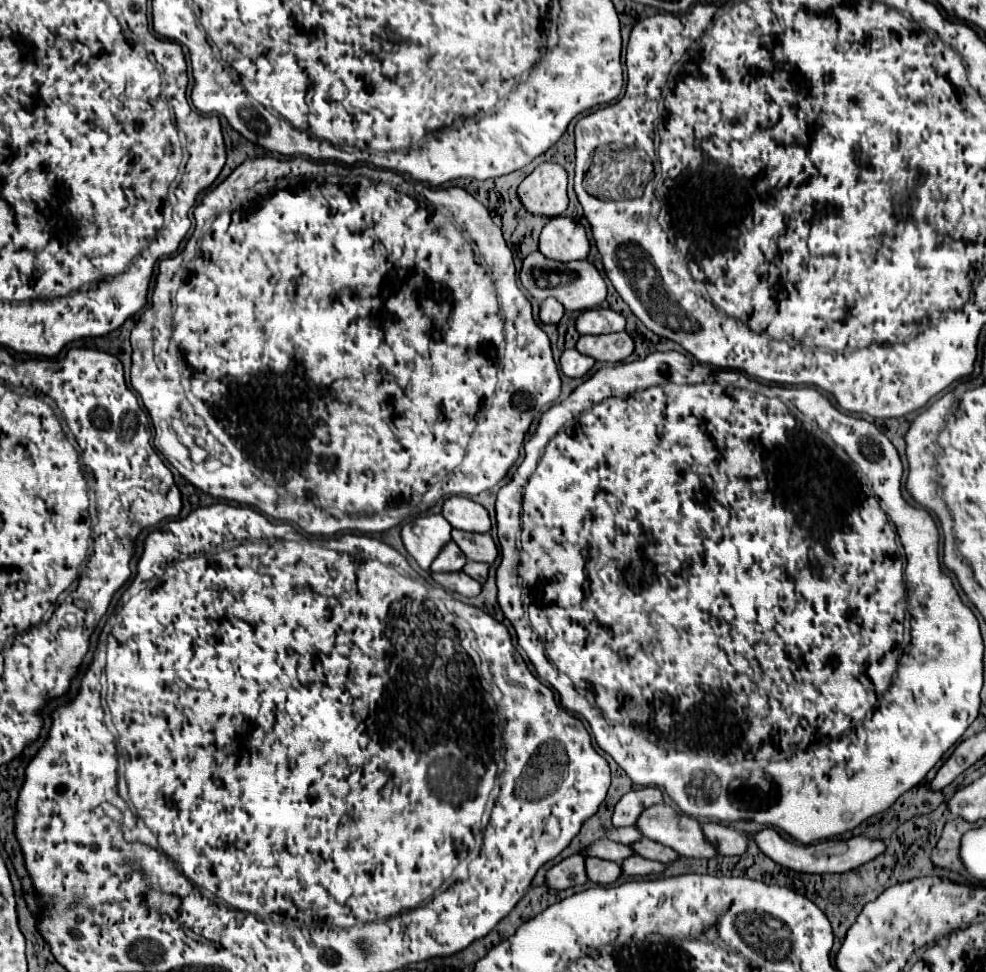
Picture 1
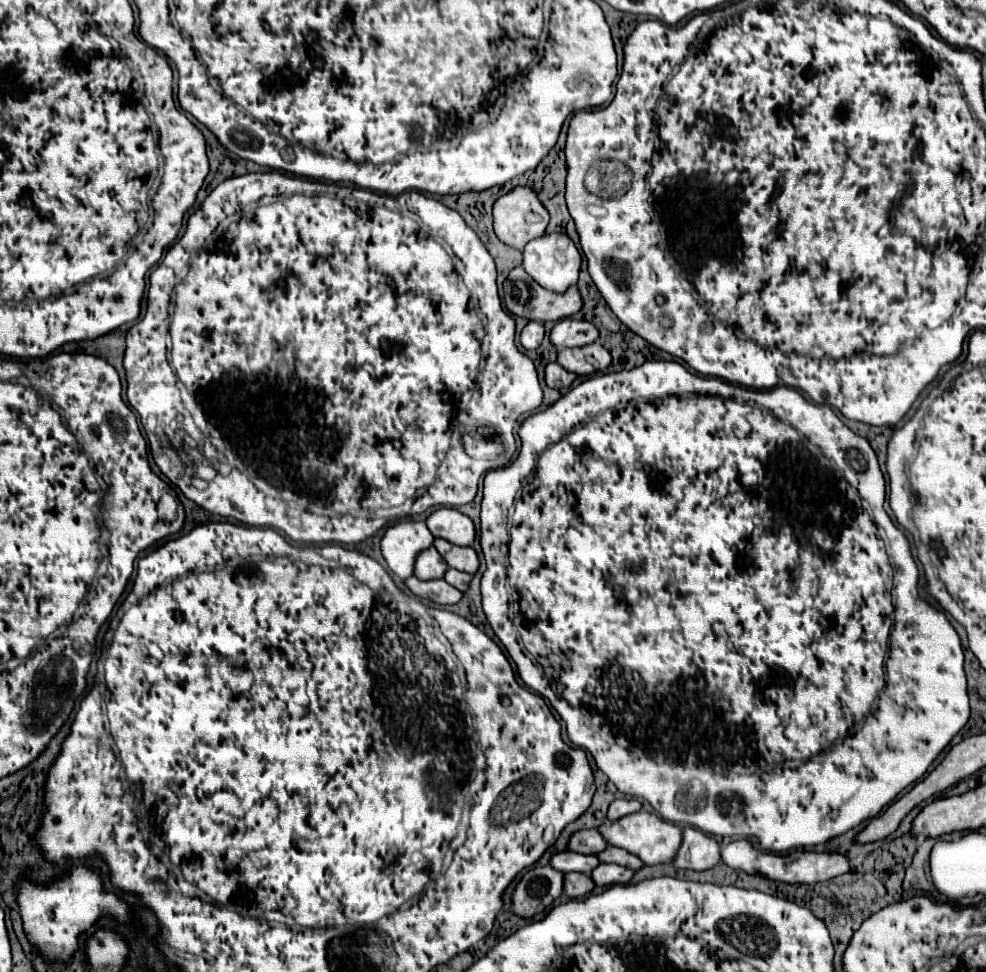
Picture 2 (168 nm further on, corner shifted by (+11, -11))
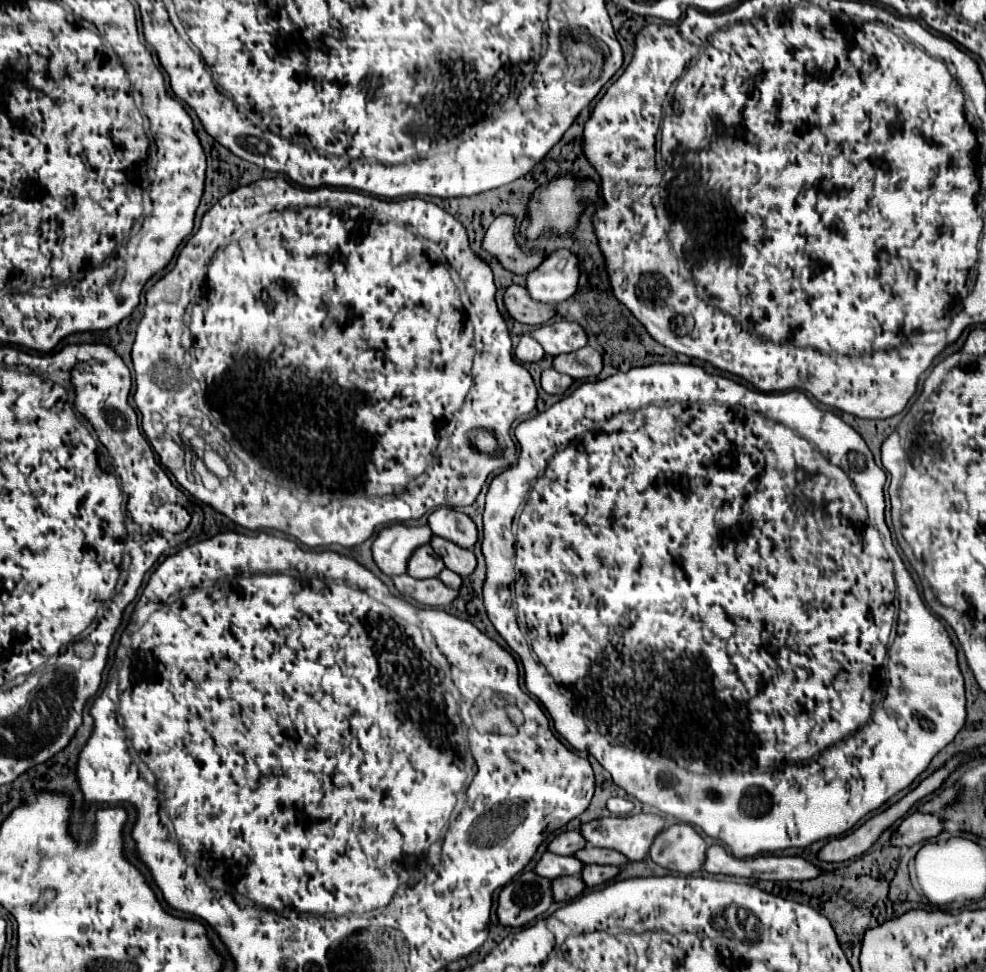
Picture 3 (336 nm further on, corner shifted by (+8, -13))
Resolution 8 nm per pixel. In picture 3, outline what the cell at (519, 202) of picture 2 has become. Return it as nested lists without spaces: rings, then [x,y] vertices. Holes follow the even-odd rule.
[[[509,213],[499,215],[485,233],[483,249],[495,255],[511,273],[527,275],[543,261],[541,249],[525,249],[515,241],[515,217]]]

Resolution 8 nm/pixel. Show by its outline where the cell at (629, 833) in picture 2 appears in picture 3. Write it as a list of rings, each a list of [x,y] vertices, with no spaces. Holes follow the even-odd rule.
[[[633,815],[633,817],[603,817],[603,819],[595,819],[589,821],[581,827],[583,837],[587,839],[587,843],[595,845],[595,847],[607,847],[607,849],[615,849],[623,855],[627,855],[629,861],[643,861],[649,855],[649,849],[655,841],[655,837],[667,827],[667,821],[661,815]]]

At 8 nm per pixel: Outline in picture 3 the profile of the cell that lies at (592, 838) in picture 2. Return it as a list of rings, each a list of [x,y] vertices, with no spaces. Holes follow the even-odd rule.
[[[567,831],[557,835],[551,843],[549,843],[549,851],[559,853],[559,855],[575,855],[577,851],[581,851],[587,845],[585,837],[579,835],[579,831]]]

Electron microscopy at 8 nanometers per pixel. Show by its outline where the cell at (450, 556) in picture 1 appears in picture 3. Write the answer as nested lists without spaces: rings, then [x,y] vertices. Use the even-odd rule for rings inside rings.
[[[423,545],[411,555],[407,573],[415,579],[429,579],[429,577],[439,577],[443,569],[445,565],[439,559],[439,555],[435,555],[435,551],[429,545]]]

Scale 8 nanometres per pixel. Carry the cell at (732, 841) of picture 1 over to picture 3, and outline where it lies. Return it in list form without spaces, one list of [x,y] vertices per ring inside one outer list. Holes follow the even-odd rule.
[[[677,823],[657,835],[649,857],[665,869],[691,875],[703,869],[707,843],[691,825]]]

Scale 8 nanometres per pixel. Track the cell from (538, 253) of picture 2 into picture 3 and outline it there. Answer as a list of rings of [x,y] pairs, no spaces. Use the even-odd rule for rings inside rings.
[[[569,249],[549,253],[543,263],[527,273],[527,291],[535,301],[557,305],[567,301],[579,283],[579,259]]]

